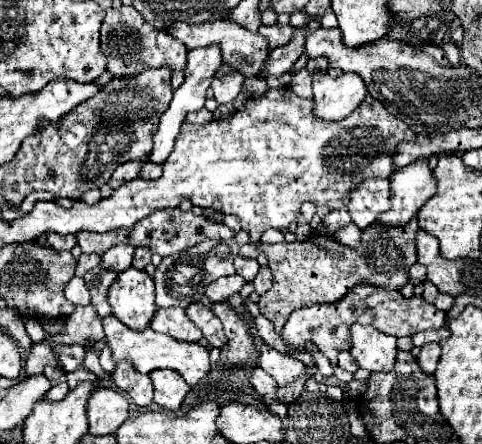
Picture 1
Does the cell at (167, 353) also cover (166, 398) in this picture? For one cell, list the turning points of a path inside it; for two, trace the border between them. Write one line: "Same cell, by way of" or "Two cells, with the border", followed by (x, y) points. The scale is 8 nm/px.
Two cells, with the border (149, 375), (149, 372), (158, 369), (176, 370), (185, 379), (185, 382), (190, 387)

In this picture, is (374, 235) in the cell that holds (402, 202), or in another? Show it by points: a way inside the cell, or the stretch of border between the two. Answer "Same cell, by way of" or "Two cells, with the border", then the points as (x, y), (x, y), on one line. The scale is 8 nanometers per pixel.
Two cells, with the border (376, 223), (379, 223), (382, 227), (401, 228), (401, 226), (408, 224), (414, 217), (416, 217)

